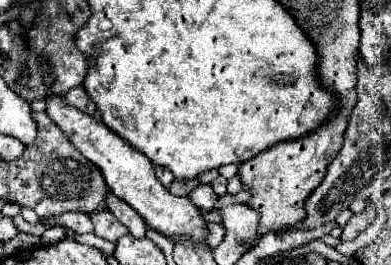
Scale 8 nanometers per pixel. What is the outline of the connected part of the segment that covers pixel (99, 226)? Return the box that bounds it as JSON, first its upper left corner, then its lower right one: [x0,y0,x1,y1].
[88,210,128,242]

